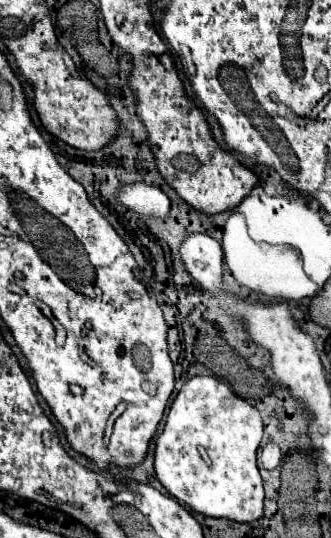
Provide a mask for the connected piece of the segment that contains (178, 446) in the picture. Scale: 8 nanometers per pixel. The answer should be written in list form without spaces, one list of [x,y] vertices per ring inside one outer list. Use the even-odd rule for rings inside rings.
[[[193,376],[175,396],[163,432],[157,438],[157,480],[171,496],[203,516],[231,518],[235,522],[259,520],[263,516],[263,482],[257,468],[261,436],[263,424],[257,408],[233,394],[217,378]],[[241,484],[247,488],[245,494],[241,494]]]

